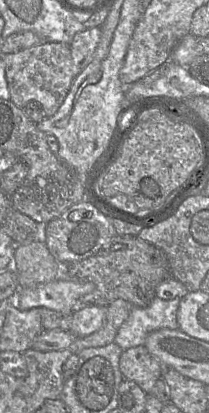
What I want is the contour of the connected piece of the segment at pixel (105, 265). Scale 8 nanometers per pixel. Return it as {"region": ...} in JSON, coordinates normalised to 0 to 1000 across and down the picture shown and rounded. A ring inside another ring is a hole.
{"region":[[[560,567],[531,581],[531,586],[522,591],[512,591],[488,603],[478,603],[455,617],[421,622],[402,630],[388,630],[378,634],[297,634],[297,637],[330,637],[325,654],[330,654],[330,666],[335,666],[340,678],[321,678],[321,680],[440,683],[455,690],[450,705],[440,705],[435,709],[407,714],[402,719],[392,719],[383,724],[388,746],[402,741],[421,741],[421,738],[474,738],[474,741],[512,743],[536,729],[545,729],[555,724],[603,726],[603,729],[622,731],[627,736],[636,736],[641,741],[703,743],[703,741],[713,741],[713,736],[727,731],[727,726],[746,717],[751,692],[766,685],[775,685],[789,676],[818,671],[813,644],[809,644],[804,627],[799,627],[789,613],[766,600],[746,598],[742,593],[732,593],[703,584],[689,584],[689,581],[670,579],[660,571],[641,571],[641,569],[565,569]]]}

